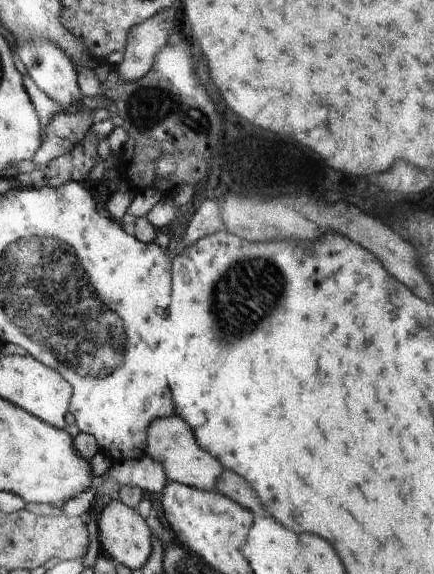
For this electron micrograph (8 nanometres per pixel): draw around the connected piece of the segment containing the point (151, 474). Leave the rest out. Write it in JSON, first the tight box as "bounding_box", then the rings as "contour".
{"bounding_box":[106,455,169,493],"contour":[[[148,455],[136,460],[114,462],[106,476],[106,481],[110,480],[118,481],[121,486],[136,486],[154,493],[162,492],[169,482],[163,465]]]}

